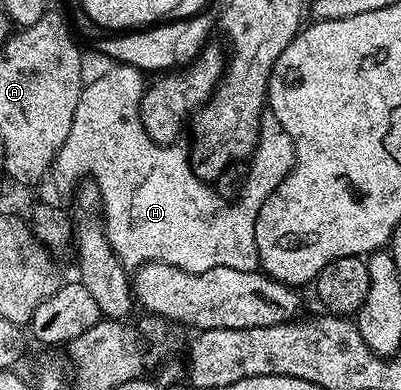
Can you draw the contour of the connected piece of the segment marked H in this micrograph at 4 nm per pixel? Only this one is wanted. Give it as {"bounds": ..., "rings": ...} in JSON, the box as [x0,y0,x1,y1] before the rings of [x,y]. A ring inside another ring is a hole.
{"bounds":[53,64,295,272],"rings":[[[115,64],[108,74],[84,85],[77,112],[75,129],[65,140],[53,167],[55,186],[59,190],[74,187],[88,174],[93,186],[99,190],[101,217],[107,239],[124,266],[138,268],[147,262],[173,264],[185,272],[206,272],[211,268],[235,268],[238,271],[258,271],[259,249],[255,243],[255,225],[261,212],[261,204],[269,200],[272,192],[289,176],[295,166],[295,142],[286,126],[277,120],[265,120],[259,126],[259,140],[249,159],[251,167],[247,179],[239,190],[236,202],[226,202],[214,194],[212,187],[202,182],[191,170],[189,154],[182,145],[158,146],[145,132],[139,115],[141,96],[145,89],[144,71],[137,67]]]}

